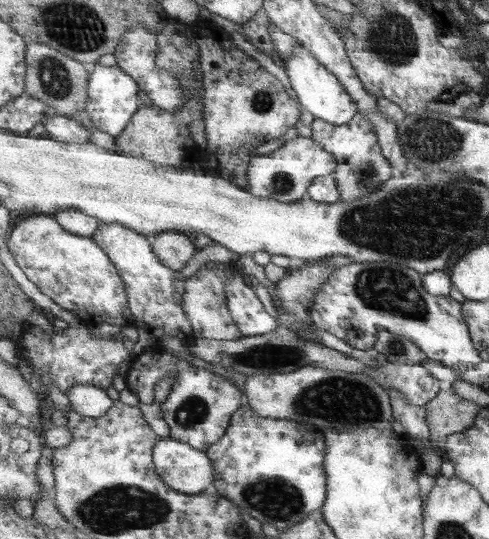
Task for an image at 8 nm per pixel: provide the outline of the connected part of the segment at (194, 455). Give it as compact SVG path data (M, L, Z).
M160 438L154 447L154 463L162 480L184 494L195 495L205 490L212 490L212 483L217 479L215 465L208 452L199 451L191 444L175 438Z

